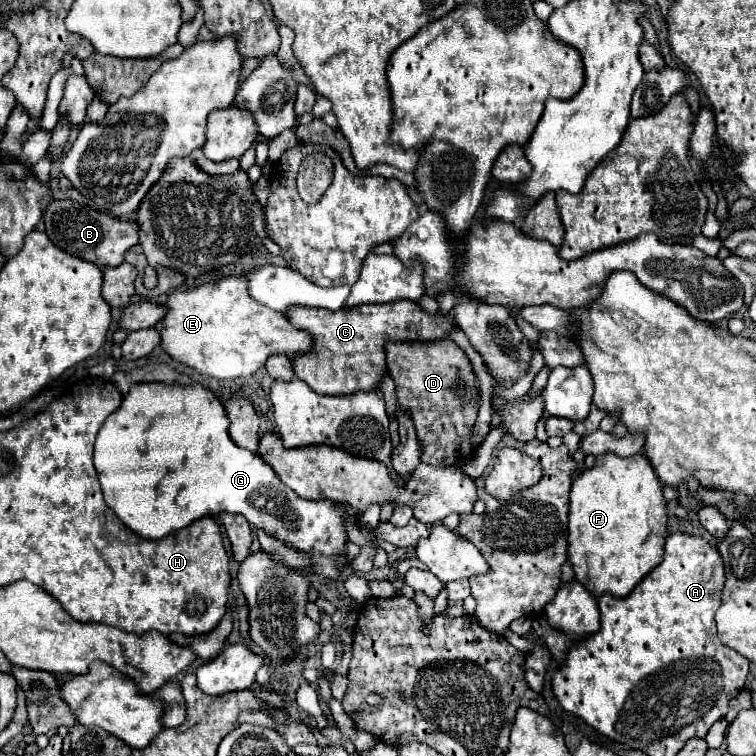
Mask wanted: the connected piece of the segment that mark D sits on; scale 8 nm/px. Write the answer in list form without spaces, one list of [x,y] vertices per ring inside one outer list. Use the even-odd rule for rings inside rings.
[[[450,339],[438,343],[388,343],[386,363],[396,383],[398,403],[414,421],[422,447],[420,461],[440,465],[440,461],[448,461],[448,457],[458,457],[462,443],[472,443],[480,407],[478,375],[466,353]],[[458,387],[464,387],[464,399],[458,395]]]

